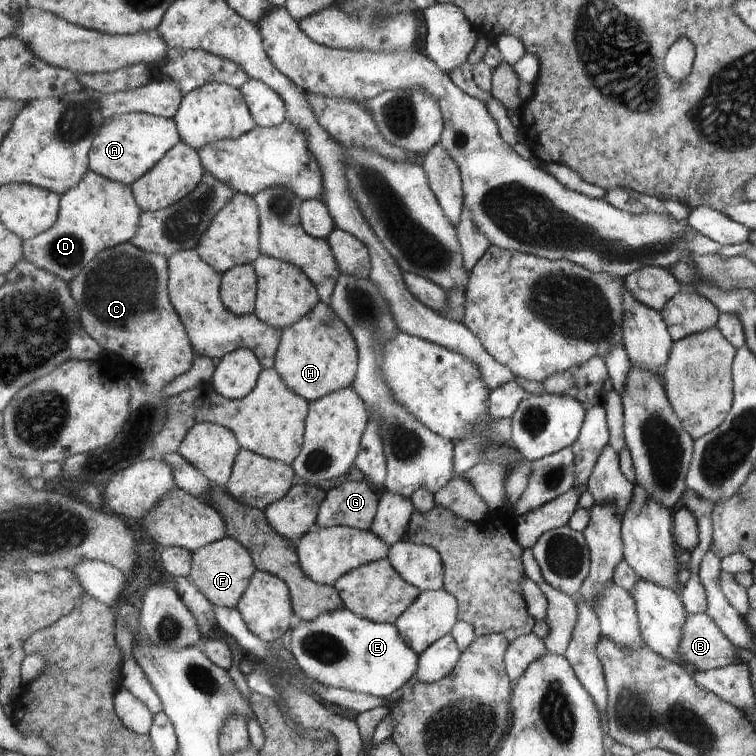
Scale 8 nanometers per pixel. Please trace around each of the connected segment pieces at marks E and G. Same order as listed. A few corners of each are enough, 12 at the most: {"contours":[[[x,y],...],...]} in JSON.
{"contours":[[[346,607],[292,627],[317,683],[377,697],[416,676],[395,625]],[[367,482],[328,491],[319,527],[369,531],[381,493]]]}

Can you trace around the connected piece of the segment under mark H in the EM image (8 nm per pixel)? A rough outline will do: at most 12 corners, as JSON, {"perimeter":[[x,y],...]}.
{"perimeter":[[329,302],[282,330],[275,369],[309,402],[353,386],[360,350]]}

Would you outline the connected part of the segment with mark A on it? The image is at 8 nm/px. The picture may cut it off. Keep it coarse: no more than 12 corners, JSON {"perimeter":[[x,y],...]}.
{"perimeter":[[113,115],[91,170],[133,186],[182,141],[176,120]]}

